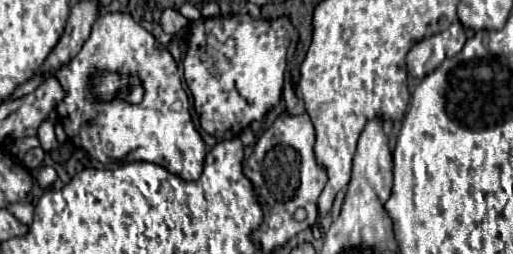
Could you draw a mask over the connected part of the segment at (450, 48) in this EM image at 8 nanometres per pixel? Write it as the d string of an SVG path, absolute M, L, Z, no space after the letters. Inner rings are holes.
M459 21L437 35L421 39L407 53L409 75L425 77L433 69L437 69L445 57L457 55L463 49L465 41L467 41L465 29Z

